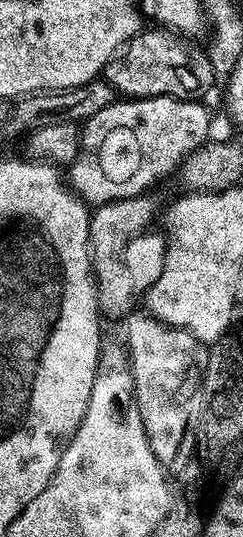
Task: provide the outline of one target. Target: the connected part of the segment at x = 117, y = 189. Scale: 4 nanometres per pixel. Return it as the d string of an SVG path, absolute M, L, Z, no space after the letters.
M145 96L120 98L83 121L80 152L72 159L66 180L89 206L143 196L159 176L181 165L195 148L209 139L208 112L196 98Z

